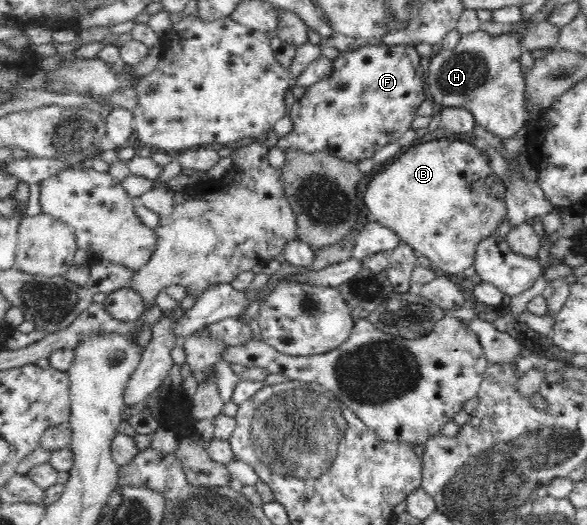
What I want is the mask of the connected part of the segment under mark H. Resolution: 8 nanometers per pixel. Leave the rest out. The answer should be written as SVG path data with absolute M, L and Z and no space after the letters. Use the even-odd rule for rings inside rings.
M483 30L470 32L460 38L455 48L441 49L430 57L428 76L425 78L425 88L428 97L437 109L441 107L465 108L470 111L478 126L482 126L504 140L514 138L522 127L526 125L527 110L524 106L524 90L526 86L525 73L520 69L520 56L522 56L521 34L510 32L492 36Z

